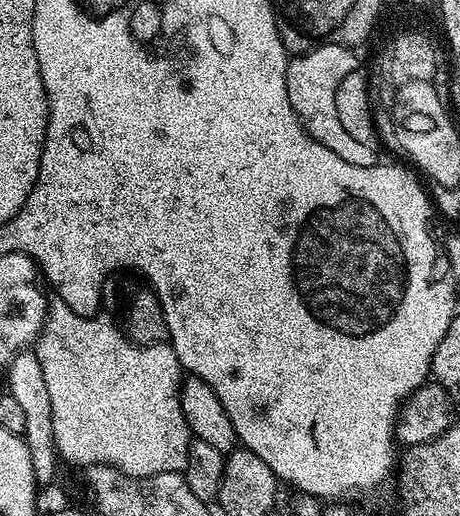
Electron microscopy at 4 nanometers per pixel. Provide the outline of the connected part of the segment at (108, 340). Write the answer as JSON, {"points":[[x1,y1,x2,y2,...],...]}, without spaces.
{"points":[[53,296,49,298,45,323,37,336,35,353,39,368,43,368,47,396,51,396,58,455,80,468,113,466,127,476,140,478,159,472,184,471,191,435,181,407,181,359,172,345,144,346,130,342,114,319,112,322,109,318,100,318,79,316,61,298]]}

